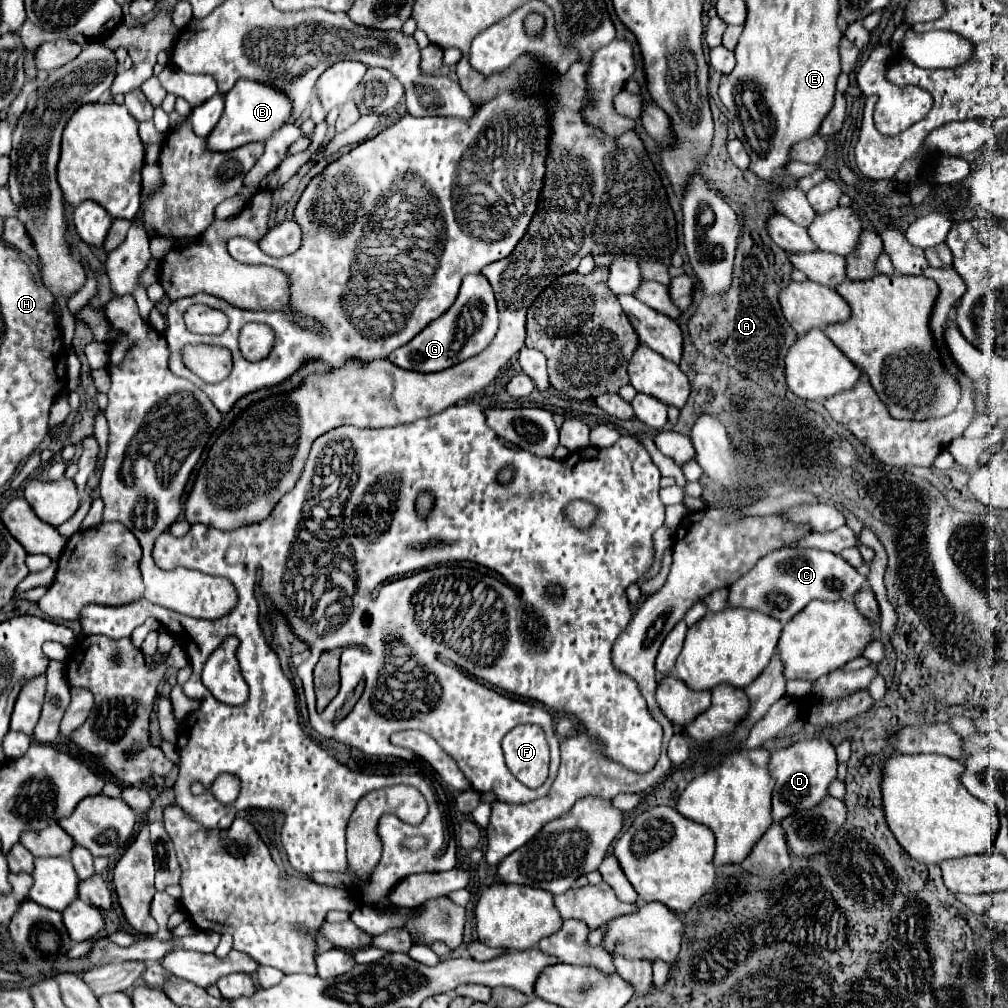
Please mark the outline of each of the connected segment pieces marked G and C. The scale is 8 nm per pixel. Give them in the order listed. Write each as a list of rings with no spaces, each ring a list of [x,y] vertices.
[[[468,274],[462,282],[460,294],[452,308],[444,316],[434,320],[430,326],[426,326],[414,340],[396,348],[388,356],[388,360],[404,370],[440,372],[480,354],[492,342],[496,332],[498,332],[498,310],[492,286],[484,278],[484,274]]]
[[[780,548],[762,556],[748,574],[728,588],[728,606],[758,610],[786,624],[812,600],[852,600],[864,582],[866,578],[842,556],[814,548]]]

